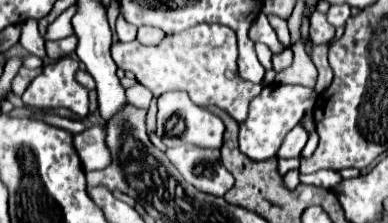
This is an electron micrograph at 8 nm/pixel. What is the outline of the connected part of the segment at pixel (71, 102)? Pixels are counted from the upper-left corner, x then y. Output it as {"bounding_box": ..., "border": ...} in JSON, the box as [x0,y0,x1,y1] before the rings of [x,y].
{"bounding_box":[22,57,88,117],"border":[[[62,57],[42,69],[42,73],[28,85],[28,89],[22,95],[22,101],[32,107],[66,107],[78,117],[88,115],[88,91],[76,83],[74,73],[78,69],[78,61],[70,57]]]}

